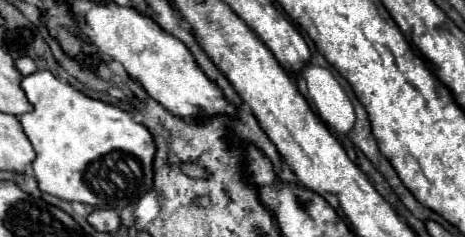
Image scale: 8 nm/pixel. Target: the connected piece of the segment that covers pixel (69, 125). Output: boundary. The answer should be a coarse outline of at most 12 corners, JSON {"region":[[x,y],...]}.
{"region":[[35,70],[39,190],[123,208],[153,186],[155,144],[129,112]]}

